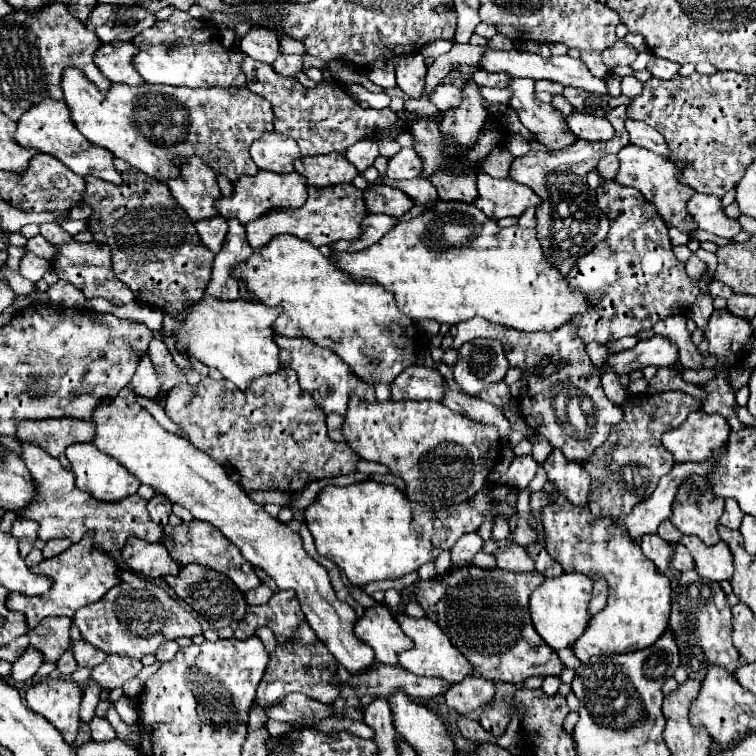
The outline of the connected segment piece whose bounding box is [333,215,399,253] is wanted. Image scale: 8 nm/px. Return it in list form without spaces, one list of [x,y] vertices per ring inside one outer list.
[[[369,217],[365,219],[363,223],[363,235],[359,239],[353,239],[353,241],[341,241],[341,243],[335,243],[333,249],[337,251],[361,251],[369,245],[373,245],[375,241],[379,241],[387,231],[391,231],[395,225],[399,223],[397,217]]]

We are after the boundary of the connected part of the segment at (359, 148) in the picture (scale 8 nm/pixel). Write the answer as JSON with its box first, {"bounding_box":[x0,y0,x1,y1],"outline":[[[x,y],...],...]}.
{"bounding_box":[345,139,379,171],"outline":[[[361,139],[345,151],[345,157],[357,167],[357,171],[365,171],[367,167],[371,167],[377,155],[379,151],[375,149],[371,139]]]}

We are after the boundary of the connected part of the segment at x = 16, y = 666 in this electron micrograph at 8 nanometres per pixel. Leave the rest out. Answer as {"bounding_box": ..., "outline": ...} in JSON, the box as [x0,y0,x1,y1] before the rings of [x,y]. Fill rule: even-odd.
{"bounding_box":[11,645,45,681],"outline":[[[29,645],[27,651],[13,663],[13,673],[11,673],[11,677],[13,677],[15,681],[31,679],[43,663],[45,663],[43,653],[41,653],[39,649],[35,649],[35,647]]]}

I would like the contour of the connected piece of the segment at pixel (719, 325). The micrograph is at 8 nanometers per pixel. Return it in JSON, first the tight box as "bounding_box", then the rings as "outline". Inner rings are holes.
{"bounding_box":[705,311,753,361],"outline":[[[713,311],[705,331],[709,339],[709,353],[723,361],[731,361],[735,359],[735,349],[743,349],[751,333],[753,329],[749,327],[749,321],[731,313]]]}

